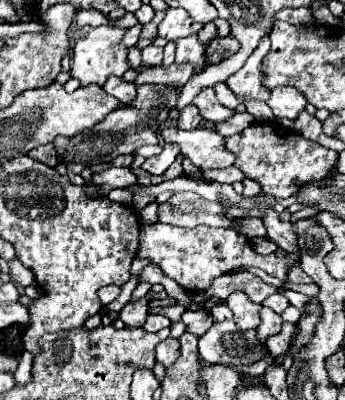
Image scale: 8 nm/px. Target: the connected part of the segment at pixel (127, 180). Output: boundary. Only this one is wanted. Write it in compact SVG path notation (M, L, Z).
M109 168L105 172L99 172L99 174L93 174L91 182L99 184L103 188L101 196L105 196L107 192L111 192L113 188L125 188L125 186L131 186L137 182L137 176L133 174L131 168Z

